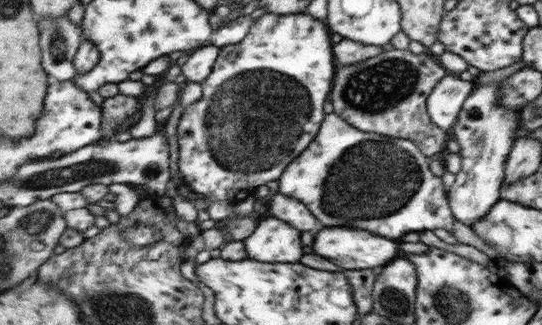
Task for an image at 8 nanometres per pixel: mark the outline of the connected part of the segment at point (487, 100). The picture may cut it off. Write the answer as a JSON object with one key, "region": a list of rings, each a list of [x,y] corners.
{"region":[[[487,83],[472,90],[463,108],[457,113],[457,123],[450,129],[453,139],[459,144],[457,155],[461,160],[461,168],[455,173],[453,184],[449,187],[447,197],[452,206],[453,217],[457,221],[471,227],[481,220],[493,203],[499,199],[499,183],[503,181],[503,161],[511,150],[513,131],[517,127],[517,113],[509,113],[503,107],[495,105],[495,91],[503,84]]]}

